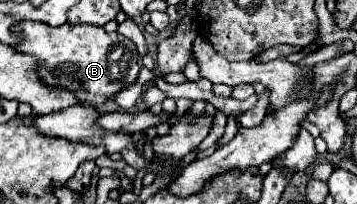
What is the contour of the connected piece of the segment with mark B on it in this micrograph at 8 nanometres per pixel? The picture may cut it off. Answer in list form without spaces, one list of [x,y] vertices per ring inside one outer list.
[[[22,21],[16,23],[16,31],[24,35],[24,41],[16,49],[38,57],[42,81],[72,89],[82,103],[102,105],[118,91],[132,85],[142,69],[136,45],[120,33],[106,33],[104,27],[98,25],[64,23],[60,27],[50,27],[38,21]]]

